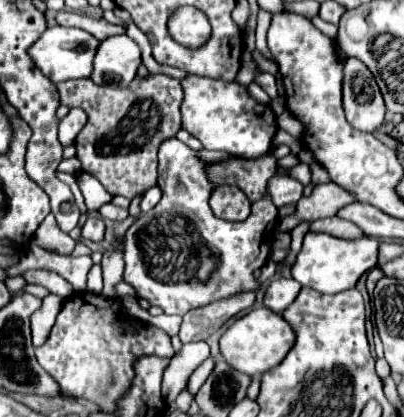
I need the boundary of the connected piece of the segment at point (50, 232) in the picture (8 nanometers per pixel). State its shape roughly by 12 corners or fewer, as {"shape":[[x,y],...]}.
{"shape":[[53,214],[41,222],[33,240],[47,252],[69,256],[75,240],[61,232]]}

